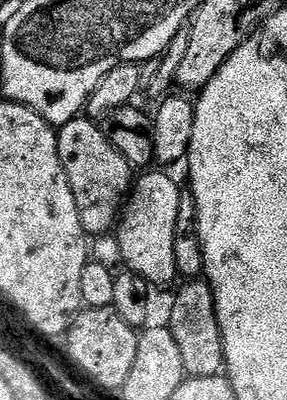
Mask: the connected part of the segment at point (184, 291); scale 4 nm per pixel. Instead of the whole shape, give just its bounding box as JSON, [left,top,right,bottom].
[166,280,226,378]

